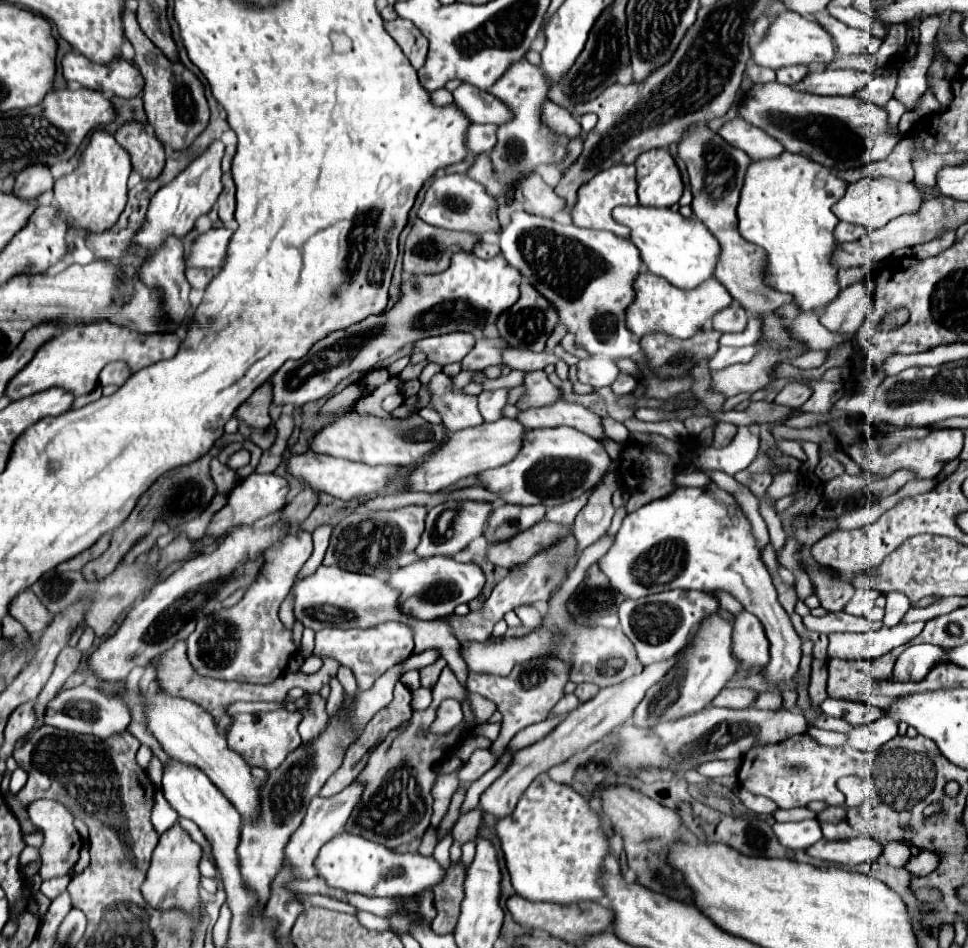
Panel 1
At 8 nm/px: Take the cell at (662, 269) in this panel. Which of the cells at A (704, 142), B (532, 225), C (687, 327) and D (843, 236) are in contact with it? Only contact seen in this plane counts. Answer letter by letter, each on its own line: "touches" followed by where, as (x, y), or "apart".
A: touches (714, 238)
B: touches (638, 252)
C: touches (674, 284)
D: apart

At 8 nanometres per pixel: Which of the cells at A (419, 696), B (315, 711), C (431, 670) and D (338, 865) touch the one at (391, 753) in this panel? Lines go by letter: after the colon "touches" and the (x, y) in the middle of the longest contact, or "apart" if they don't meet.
A: touches (427, 706)
B: apart
C: touches (438, 677)
D: touches (369, 840)

